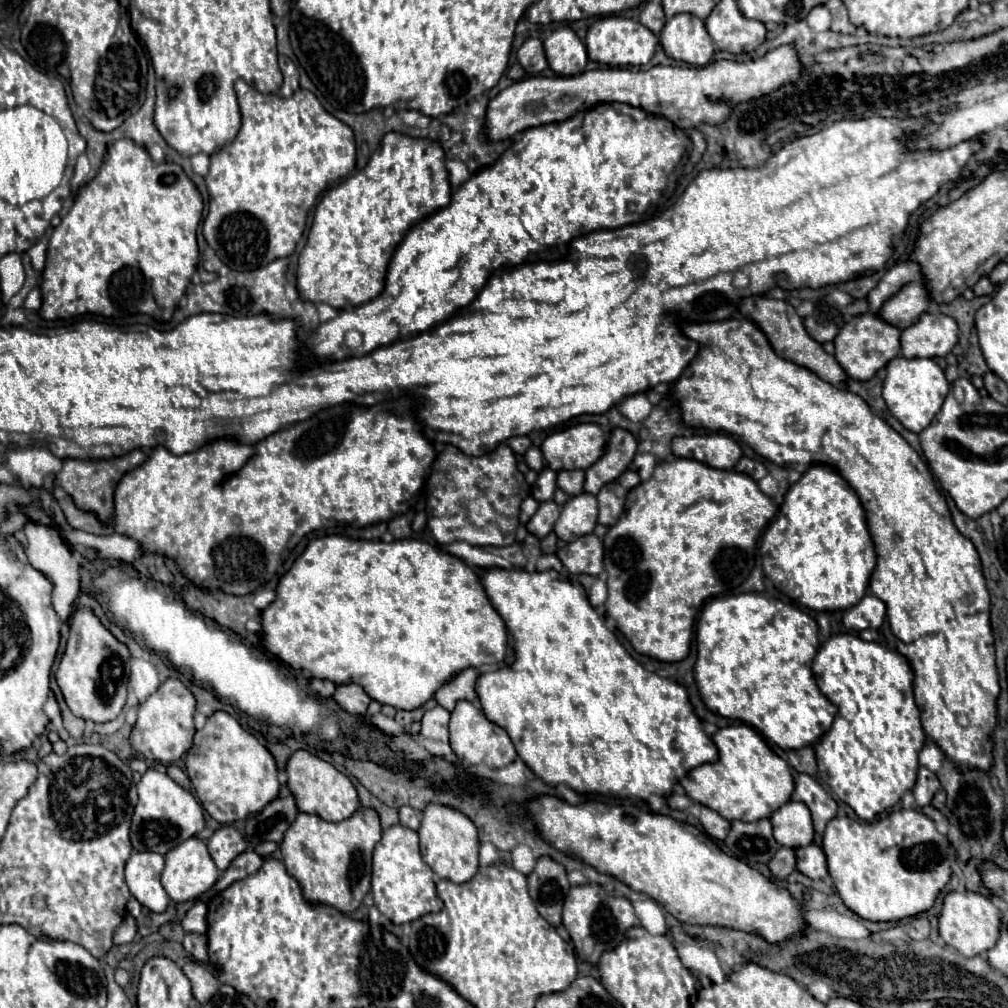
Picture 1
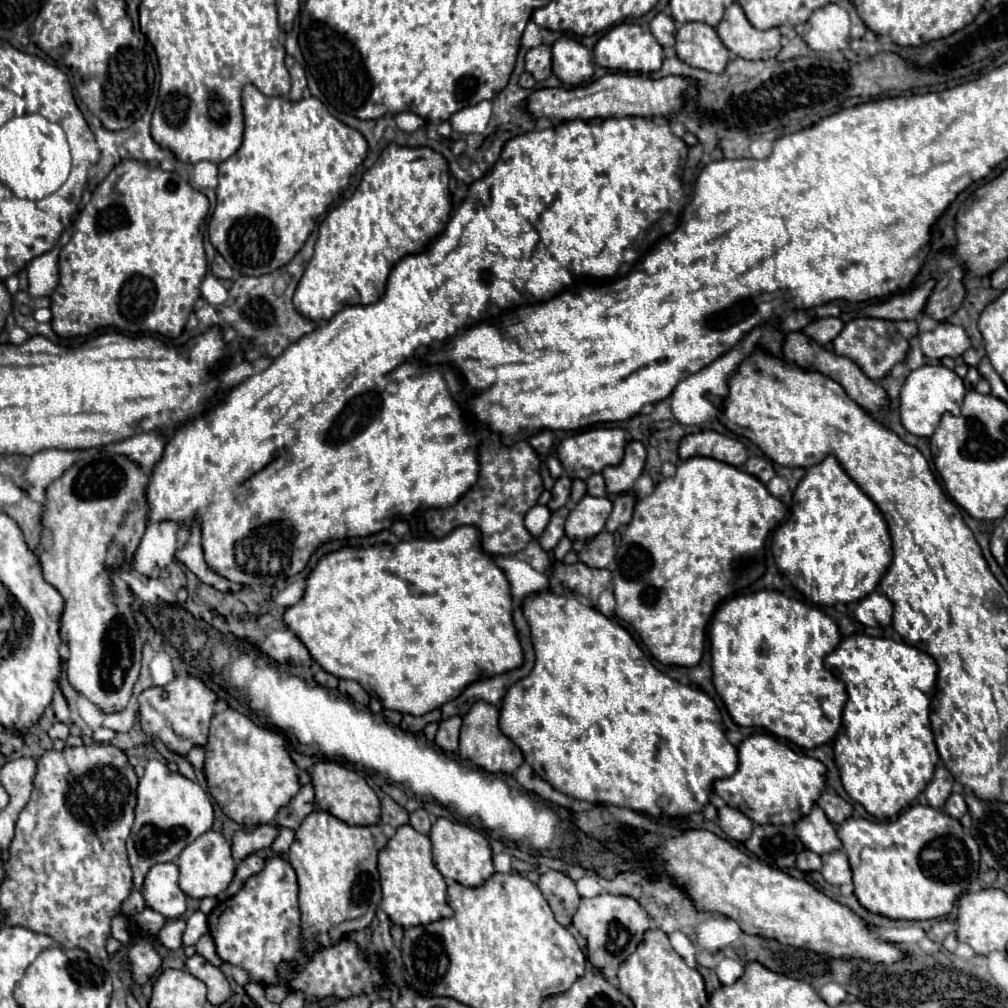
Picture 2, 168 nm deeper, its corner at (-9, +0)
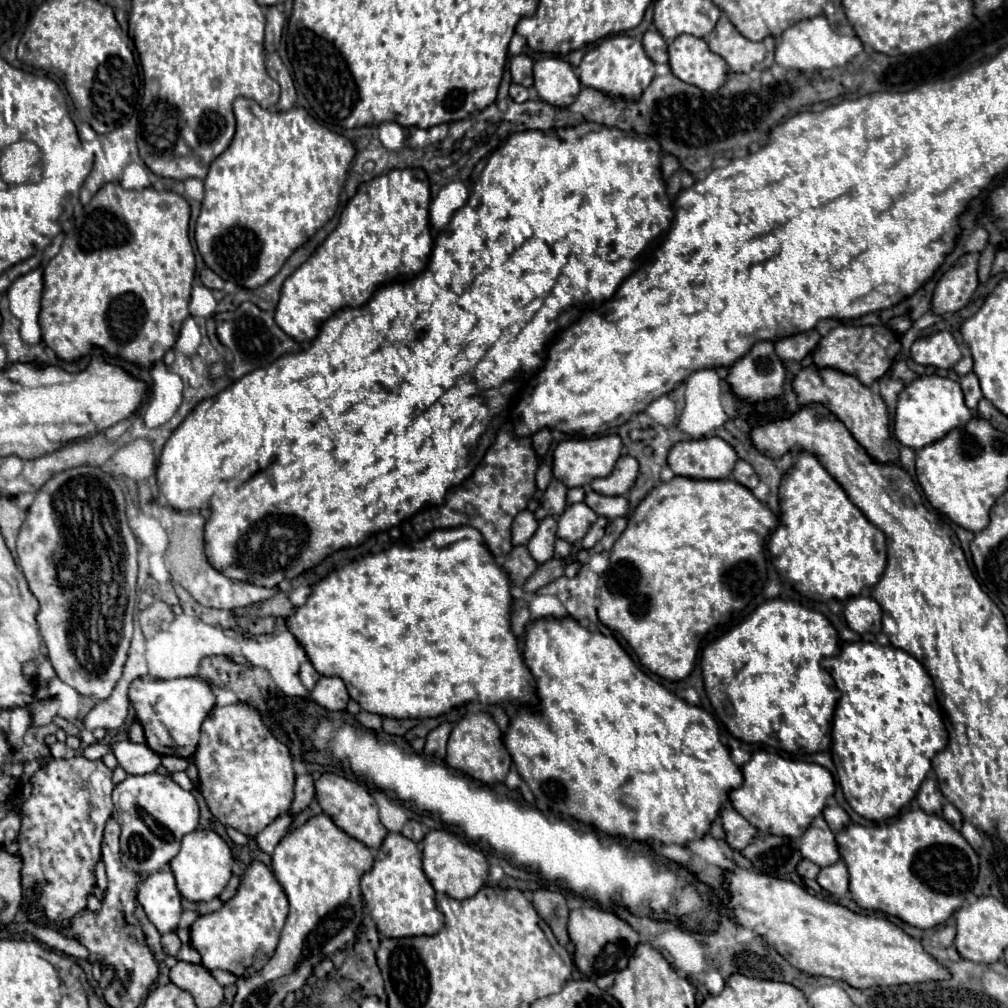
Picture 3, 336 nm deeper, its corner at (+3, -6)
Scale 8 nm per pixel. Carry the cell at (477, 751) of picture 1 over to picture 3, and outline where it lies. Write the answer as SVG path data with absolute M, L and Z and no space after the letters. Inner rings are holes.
M472 710L466 716L462 716L448 738L448 756L446 756L446 764L474 780L480 780L484 784L498 784L504 782L510 766L512 766L512 758L504 746L502 740L502 732L496 726L494 718L484 712L484 710Z

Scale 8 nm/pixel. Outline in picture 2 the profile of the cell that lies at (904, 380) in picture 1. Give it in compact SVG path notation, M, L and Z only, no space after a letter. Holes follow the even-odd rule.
M926 364L926 366L912 370L900 390L902 426L916 436L930 438L934 434L936 426L940 424L940 418L944 412L952 412L952 414L960 412L960 402L964 400L964 394L966 394L966 386L964 386L962 378L954 370L950 370L942 364L938 364L938 366Z

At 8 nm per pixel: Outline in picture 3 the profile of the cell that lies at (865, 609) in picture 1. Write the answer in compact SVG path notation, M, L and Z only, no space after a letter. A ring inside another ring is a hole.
M870 596L850 598L844 606L844 616L848 626L858 634L880 630L882 610L880 610L880 604L876 604L876 600L872 600Z

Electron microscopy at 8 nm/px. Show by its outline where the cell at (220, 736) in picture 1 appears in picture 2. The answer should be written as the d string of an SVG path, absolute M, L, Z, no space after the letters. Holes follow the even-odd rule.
M217 701L208 744L204 746L204 776L208 792L230 820L242 826L266 824L276 816L276 810L286 806L300 790L296 766L286 752L282 736L256 726L244 714L228 707L226 702ZM217 705L224 712L217 713Z

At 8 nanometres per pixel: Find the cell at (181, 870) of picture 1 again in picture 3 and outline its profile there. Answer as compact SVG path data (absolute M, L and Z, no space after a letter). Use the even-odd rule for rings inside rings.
M194 830L182 838L180 852L170 860L180 894L192 902L206 902L224 890L232 876L232 852L230 846L214 830Z

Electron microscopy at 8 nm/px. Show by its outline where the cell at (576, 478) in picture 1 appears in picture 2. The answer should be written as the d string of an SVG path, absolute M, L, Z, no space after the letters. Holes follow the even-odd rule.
M592 474L592 476L586 478L584 482L586 482L588 494L592 494L592 496L606 496L606 486L604 486L602 474Z

